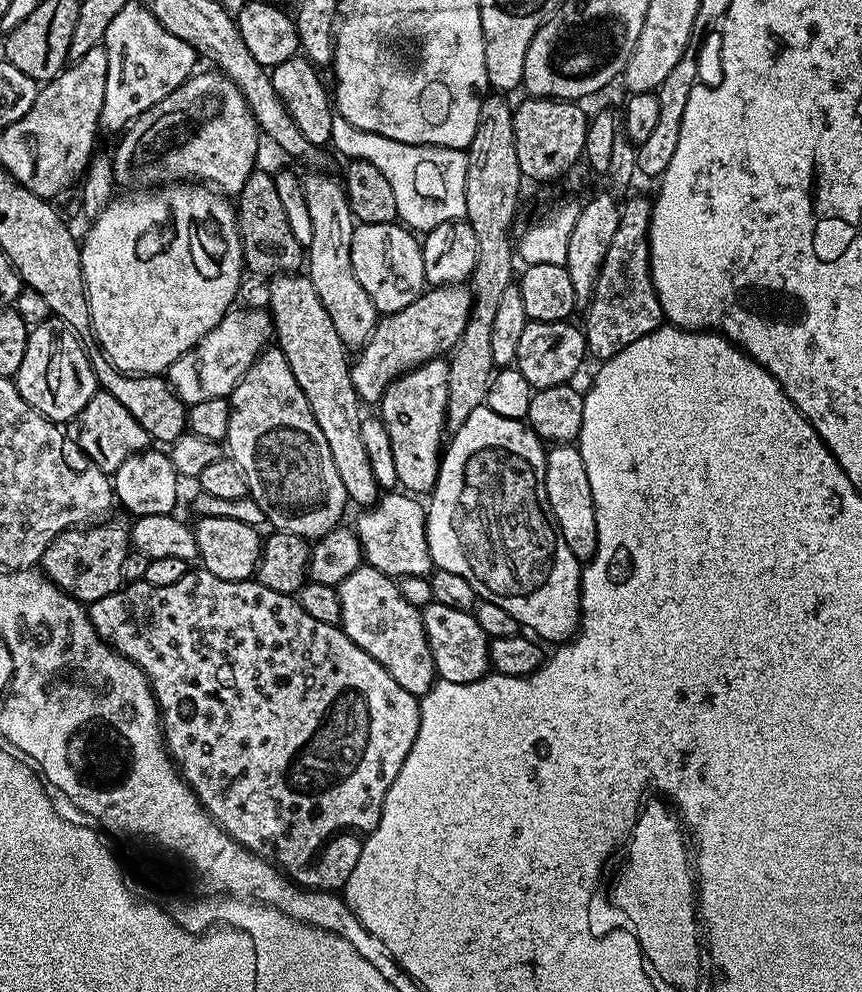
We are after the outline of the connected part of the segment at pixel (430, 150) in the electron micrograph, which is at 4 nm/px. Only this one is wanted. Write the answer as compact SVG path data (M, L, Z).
M339 114L333 115L332 118L330 144L331 147L336 147L344 158L365 160L378 166L378 170L386 174L398 202L398 217L409 229L426 234L434 226L442 226L442 222L464 219L468 158L461 149L394 142L394 138L382 138L382 134L358 130L358 126L346 122L346 118Z

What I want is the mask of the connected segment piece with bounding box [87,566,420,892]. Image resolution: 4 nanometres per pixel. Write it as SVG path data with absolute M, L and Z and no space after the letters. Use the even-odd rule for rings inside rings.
M200 566L197 572L195 569L182 574L182 578L171 586L125 583L114 594L106 594L106 598L98 598L98 602L87 605L87 609L90 622L99 636L146 674L156 707L160 709L160 726L168 754L212 821L246 850L271 861L293 884L321 892L343 889L350 878L350 870L354 870L358 862L358 854L362 854L364 840L378 826L386 794L394 778L398 778L402 762L406 762L406 754L410 754L410 746L414 746L420 725L419 699L402 690L402 686L390 678L388 671L374 662L366 650L359 648L343 628L310 618L310 614L302 610L299 599L278 594L278 590L262 586L255 578L223 580L218 578L218 574L210 574Z

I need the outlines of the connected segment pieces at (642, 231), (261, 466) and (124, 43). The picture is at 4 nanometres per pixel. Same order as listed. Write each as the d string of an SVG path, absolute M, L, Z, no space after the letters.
M632 196L623 201L618 230L614 230L614 239L610 241L610 250L606 250L606 258L602 258L592 296L586 301L585 308L588 309L584 312L582 331L587 355L591 359L593 356L596 362L614 358L614 354L626 350L630 342L646 338L646 334L665 323L664 311L652 281L648 249L652 205L653 201L644 196Z
M269 346L260 353L258 359L246 370L232 395L227 397L230 406L230 430L226 441L226 452L232 461L242 470L248 483L248 496L262 510L265 521L277 532L289 532L305 538L319 538L331 532L341 523L344 507L350 501L342 478L334 466L330 446L326 446L326 437L318 430L310 402L302 394L302 386L294 382L290 374L290 362L282 354L279 346Z
M140 2L128 3L114 17L102 47L108 55L106 98L100 115L100 127L105 133L123 133L142 113L162 102L162 98L174 94L197 67L198 53L182 42L182 38L174 38L174 34L163 28Z

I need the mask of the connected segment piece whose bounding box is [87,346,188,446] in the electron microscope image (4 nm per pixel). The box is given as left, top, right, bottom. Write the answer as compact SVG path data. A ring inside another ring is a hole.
M98 346L87 349L88 361L96 375L96 383L106 394L111 394L126 411L136 419L138 426L146 430L149 441L160 446L171 446L188 426L188 410L178 398L176 391L168 384L167 379L160 374L133 374L123 372L110 362L110 358Z

